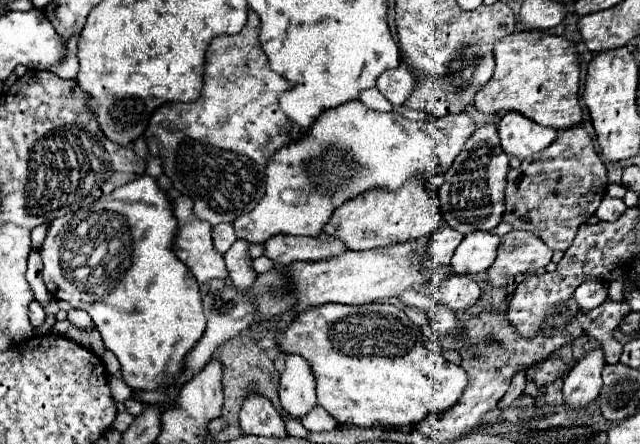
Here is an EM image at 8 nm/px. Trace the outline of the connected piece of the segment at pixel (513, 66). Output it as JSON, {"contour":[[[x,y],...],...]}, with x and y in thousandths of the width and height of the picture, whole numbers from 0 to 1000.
{"contour":[[[811,70],[773,97],[773,164],[742,214],[742,245],[752,255],[811,250],[842,282],[883,291],[908,273],[905,236],[905,124],[892,92],[842,74]]]}

